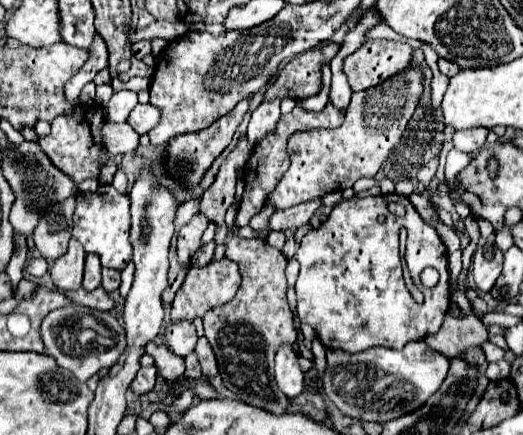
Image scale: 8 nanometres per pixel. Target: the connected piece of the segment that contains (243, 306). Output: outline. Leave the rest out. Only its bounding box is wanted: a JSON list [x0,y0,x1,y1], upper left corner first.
[203,236,297,416]

